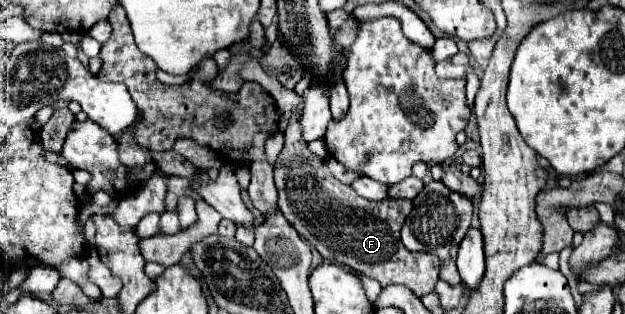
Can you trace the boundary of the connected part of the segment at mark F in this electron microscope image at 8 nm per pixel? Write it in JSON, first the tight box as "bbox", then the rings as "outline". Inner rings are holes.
{"bbox":[275,114,439,298],"outline":[[[295,114],[289,120],[285,144],[275,162],[275,186],[279,190],[281,214],[325,260],[345,264],[361,274],[377,278],[381,286],[403,284],[417,298],[423,298],[435,288],[439,258],[429,252],[411,252],[401,246],[399,230],[411,212],[411,200],[369,202],[351,186],[335,180],[325,160],[307,148],[301,134],[301,122]]]}

